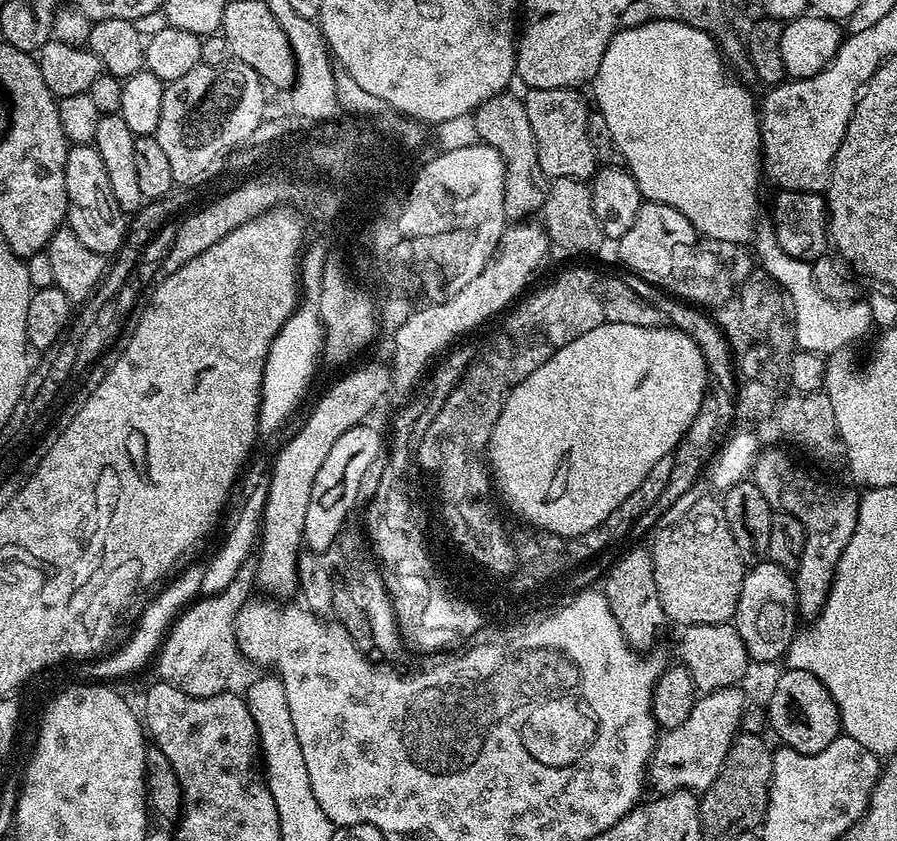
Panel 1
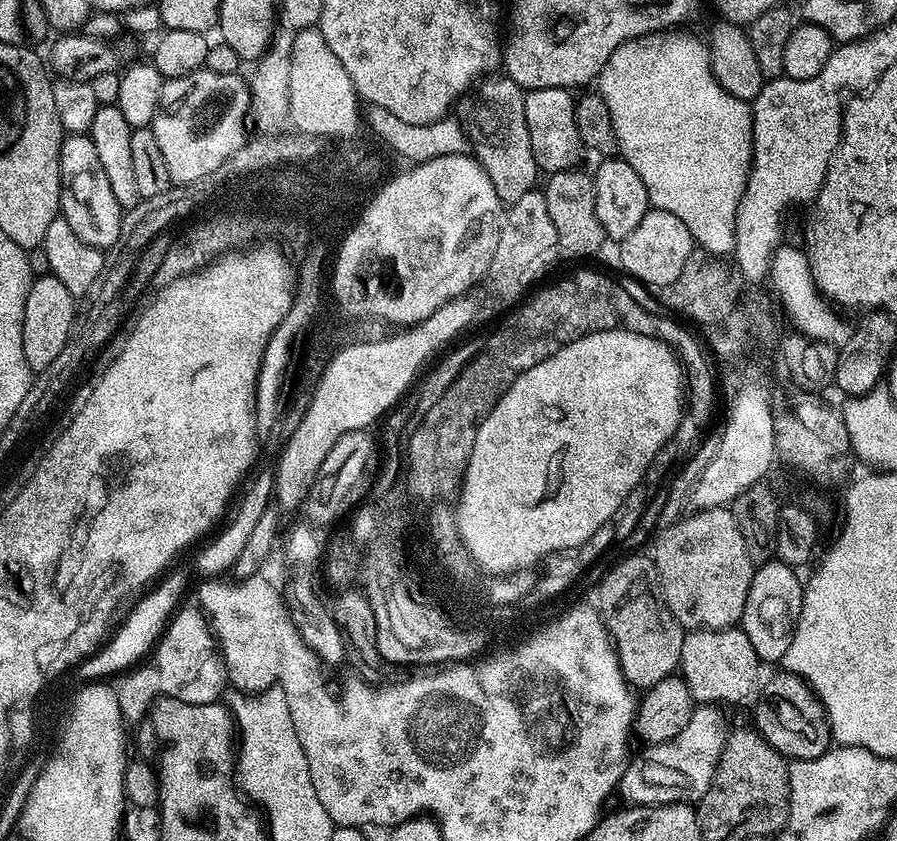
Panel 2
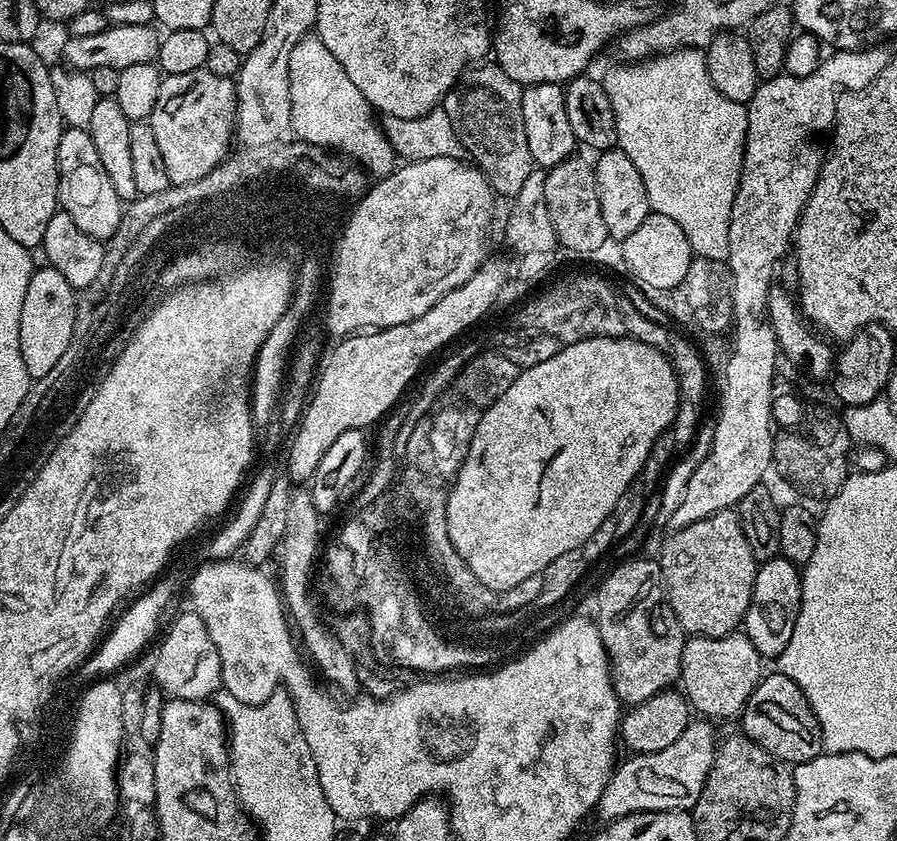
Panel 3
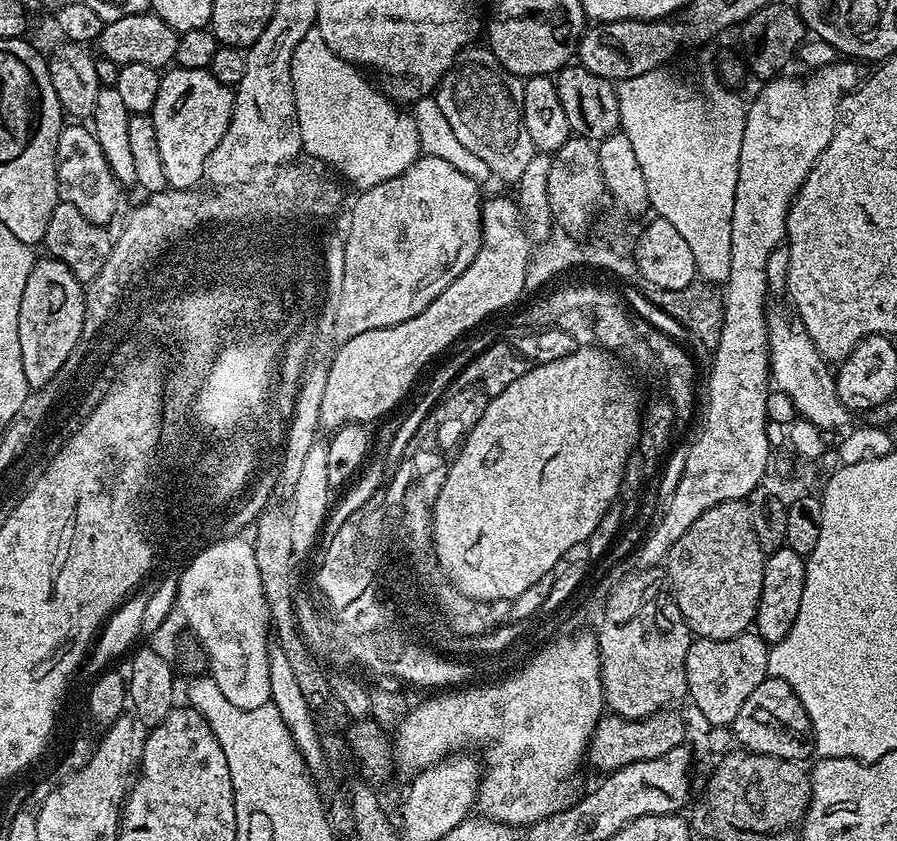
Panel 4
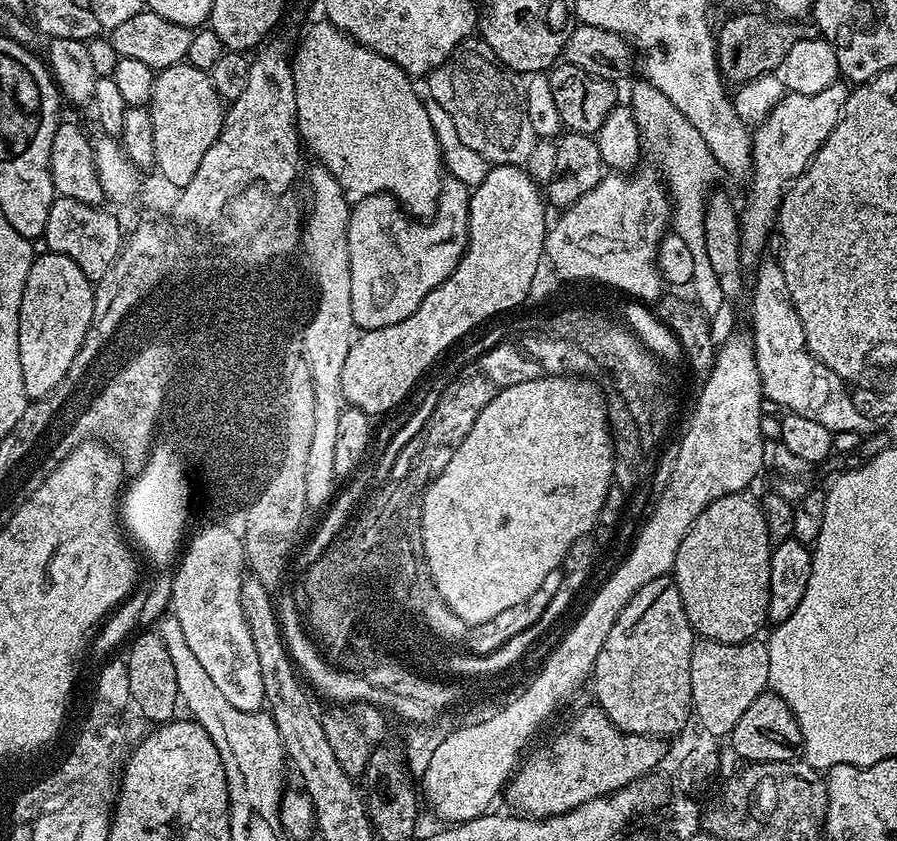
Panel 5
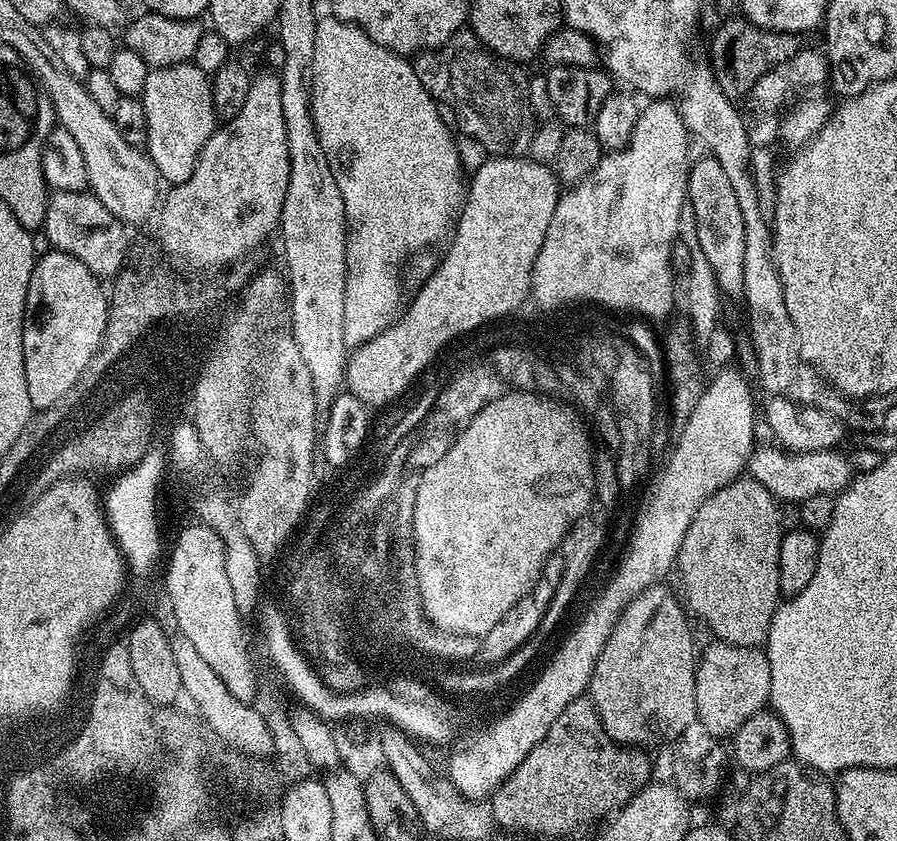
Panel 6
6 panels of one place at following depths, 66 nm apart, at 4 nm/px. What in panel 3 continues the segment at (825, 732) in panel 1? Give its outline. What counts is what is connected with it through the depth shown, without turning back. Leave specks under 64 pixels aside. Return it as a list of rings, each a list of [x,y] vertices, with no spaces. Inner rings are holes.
[[[779,670],[765,675],[756,684],[750,698],[744,703],[742,721],[743,735],[749,736],[755,744],[762,746],[772,756],[778,757],[789,766],[812,760],[824,752],[824,739],[820,733],[820,723],[802,690]]]

